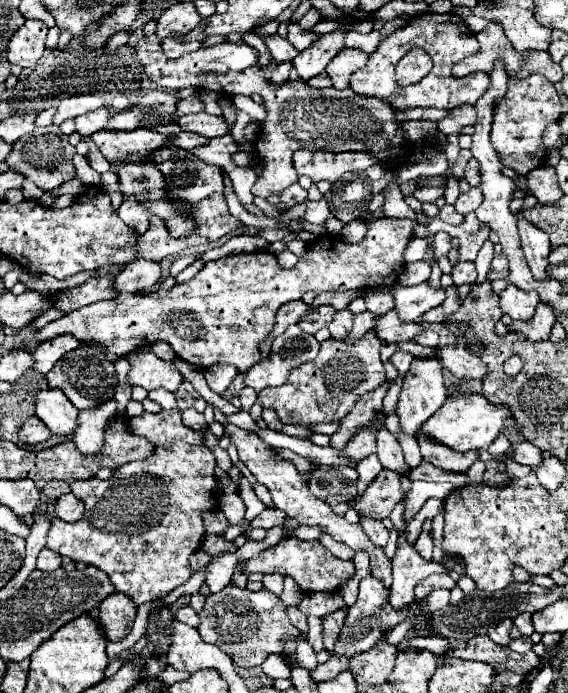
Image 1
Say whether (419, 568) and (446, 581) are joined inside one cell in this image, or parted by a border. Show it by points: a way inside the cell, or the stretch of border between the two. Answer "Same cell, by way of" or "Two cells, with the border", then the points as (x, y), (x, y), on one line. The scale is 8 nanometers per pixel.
Two cells, with the border (417, 599), (415, 597), (415, 589), (416, 586), (420, 582), (422, 582), (422, 580), (425, 580), (428, 576), (430, 576), (430, 574), (446, 572)

